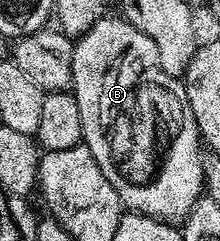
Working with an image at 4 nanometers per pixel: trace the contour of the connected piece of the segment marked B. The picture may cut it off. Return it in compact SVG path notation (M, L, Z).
M110 16L98 18L93 24L93 28L89 28L89 32L85 32L77 39L74 43L74 48L73 80L71 84L75 99L77 100L77 109L81 111L82 145L87 146L89 152L93 152L93 160L97 160L101 172L105 172L105 180L109 180L109 184L113 184L120 203L128 211L144 214L150 218L160 218L163 222L170 222L172 224L182 223L183 219L187 217L187 213L195 207L204 193L203 173L201 172L201 160L203 159L201 139L199 129L195 123L195 117L187 103L187 92L184 83L180 79L169 76L163 71L161 64L157 60L157 44L153 44L153 40L149 40L149 36L145 36L145 32L133 28L133 24L129 24L127 19L122 16L116 16L116 18L110 18Z

